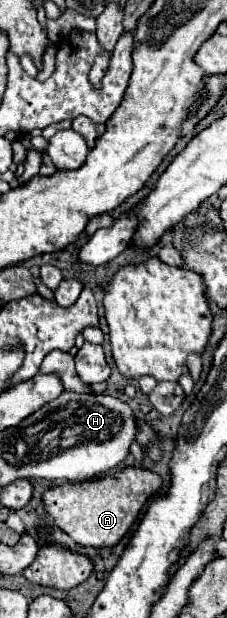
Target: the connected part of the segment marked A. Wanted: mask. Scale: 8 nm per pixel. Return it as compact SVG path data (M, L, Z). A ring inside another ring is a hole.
M123 467L115 473L79 483L63 483L43 493L43 507L79 545L113 547L135 523L143 503L161 487L161 477L145 467Z

